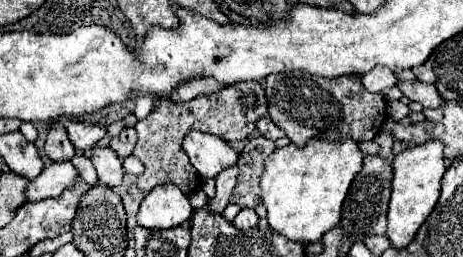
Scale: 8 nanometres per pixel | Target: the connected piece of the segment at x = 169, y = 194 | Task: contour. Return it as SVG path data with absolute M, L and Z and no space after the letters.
M158 185L144 197L136 219L146 229L172 229L184 225L192 211L188 197L176 185Z

